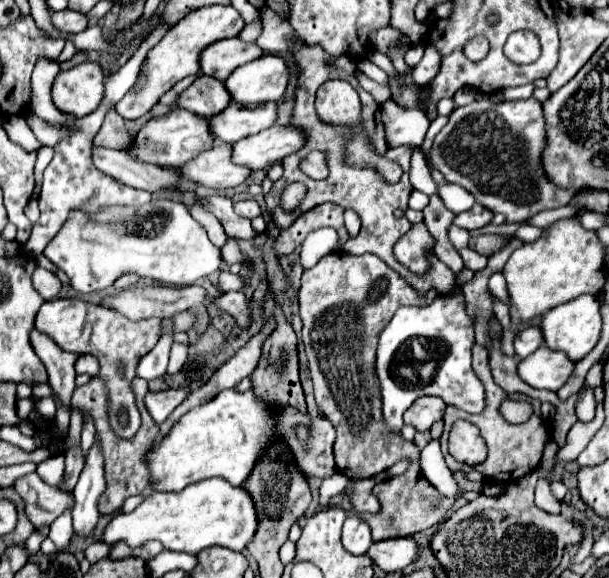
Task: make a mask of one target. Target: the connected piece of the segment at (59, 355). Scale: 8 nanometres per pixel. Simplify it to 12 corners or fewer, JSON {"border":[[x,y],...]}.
{"border":[[31,332],[35,354],[47,368],[51,388],[69,408],[79,354],[57,348]]}

